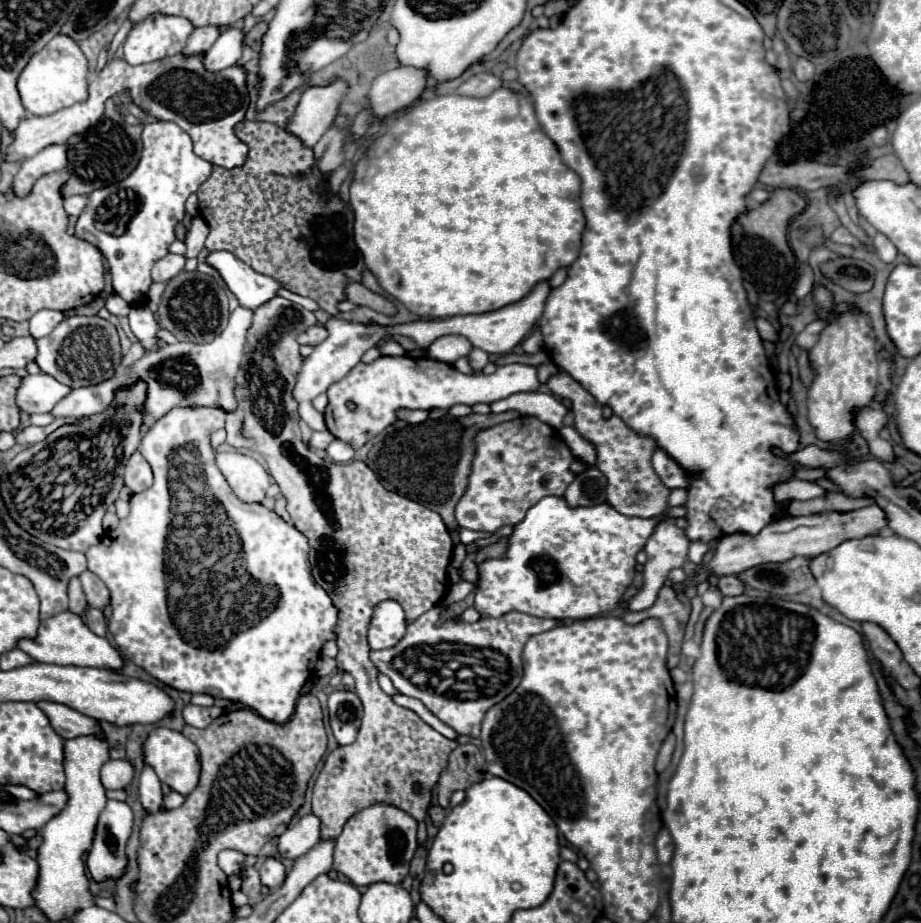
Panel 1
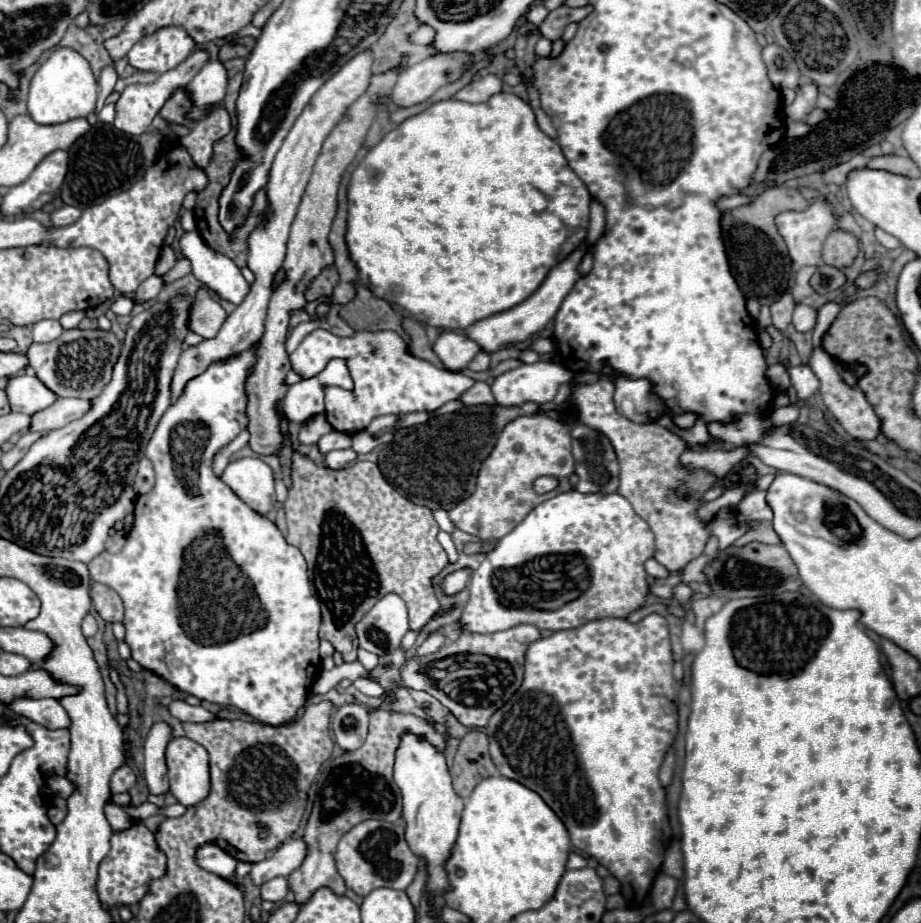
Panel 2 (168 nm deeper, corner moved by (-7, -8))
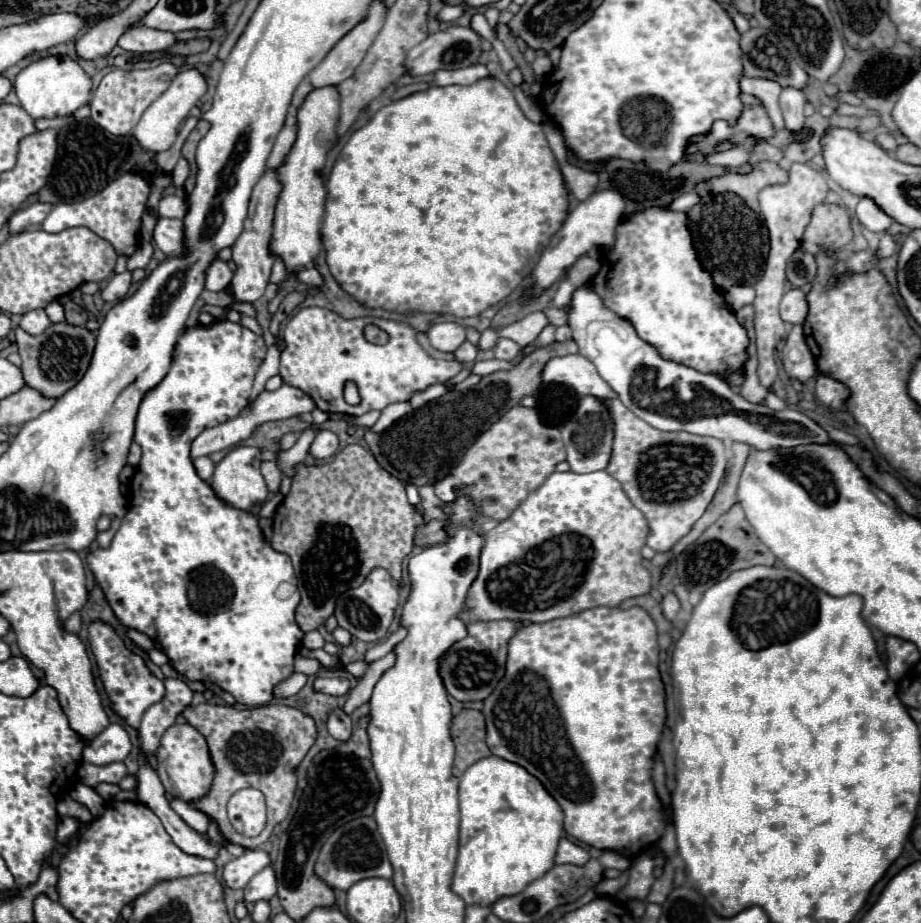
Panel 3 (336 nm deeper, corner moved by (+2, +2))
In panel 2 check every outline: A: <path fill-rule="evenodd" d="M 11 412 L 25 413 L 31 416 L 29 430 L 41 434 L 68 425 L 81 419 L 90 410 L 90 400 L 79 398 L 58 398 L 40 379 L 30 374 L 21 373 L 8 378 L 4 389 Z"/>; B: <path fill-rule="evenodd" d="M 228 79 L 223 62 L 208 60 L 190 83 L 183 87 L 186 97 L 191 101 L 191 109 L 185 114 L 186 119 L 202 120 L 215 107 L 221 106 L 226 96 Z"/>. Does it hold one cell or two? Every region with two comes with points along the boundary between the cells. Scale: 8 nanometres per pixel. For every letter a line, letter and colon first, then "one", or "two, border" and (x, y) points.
A: two, border (59, 398), (48, 406), (37, 410), (31, 416)
B: one

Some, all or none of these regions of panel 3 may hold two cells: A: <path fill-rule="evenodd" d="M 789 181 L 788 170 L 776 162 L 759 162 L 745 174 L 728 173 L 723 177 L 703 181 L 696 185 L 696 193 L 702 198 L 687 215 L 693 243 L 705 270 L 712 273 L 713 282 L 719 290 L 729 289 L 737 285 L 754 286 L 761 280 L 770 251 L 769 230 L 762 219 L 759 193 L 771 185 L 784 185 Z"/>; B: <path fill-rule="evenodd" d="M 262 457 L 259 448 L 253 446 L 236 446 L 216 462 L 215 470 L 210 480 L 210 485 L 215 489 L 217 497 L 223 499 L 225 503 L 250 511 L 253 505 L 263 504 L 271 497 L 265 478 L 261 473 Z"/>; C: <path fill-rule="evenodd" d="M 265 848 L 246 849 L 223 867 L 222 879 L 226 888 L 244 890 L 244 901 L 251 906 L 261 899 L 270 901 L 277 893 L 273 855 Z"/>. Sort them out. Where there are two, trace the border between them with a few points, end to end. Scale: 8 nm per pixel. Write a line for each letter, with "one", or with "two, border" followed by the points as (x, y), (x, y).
A: one
B: one
C: two, border (271, 866), (265, 866), (244, 889)

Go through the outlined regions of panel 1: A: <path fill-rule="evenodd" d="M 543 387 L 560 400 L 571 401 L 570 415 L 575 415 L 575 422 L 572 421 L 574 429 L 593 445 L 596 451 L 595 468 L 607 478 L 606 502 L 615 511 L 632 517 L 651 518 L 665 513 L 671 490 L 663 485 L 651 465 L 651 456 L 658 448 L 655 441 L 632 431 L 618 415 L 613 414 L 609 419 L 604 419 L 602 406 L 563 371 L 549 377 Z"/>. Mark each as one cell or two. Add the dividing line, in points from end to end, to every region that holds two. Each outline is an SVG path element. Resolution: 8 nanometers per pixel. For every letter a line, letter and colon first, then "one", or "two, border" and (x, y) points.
A: one

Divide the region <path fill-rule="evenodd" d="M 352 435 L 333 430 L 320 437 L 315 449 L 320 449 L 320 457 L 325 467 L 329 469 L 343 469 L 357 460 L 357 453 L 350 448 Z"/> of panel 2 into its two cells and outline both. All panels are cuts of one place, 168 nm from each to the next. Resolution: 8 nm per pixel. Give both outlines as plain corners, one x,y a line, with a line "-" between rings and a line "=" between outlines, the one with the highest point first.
333,430
331,433
320,437
315,444
315,449
320,449
320,457
326,456
329,451
349,449
352,446
352,435
=
352,448
329,451
321,457
322,463
329,469
343,469
357,460
357,453

